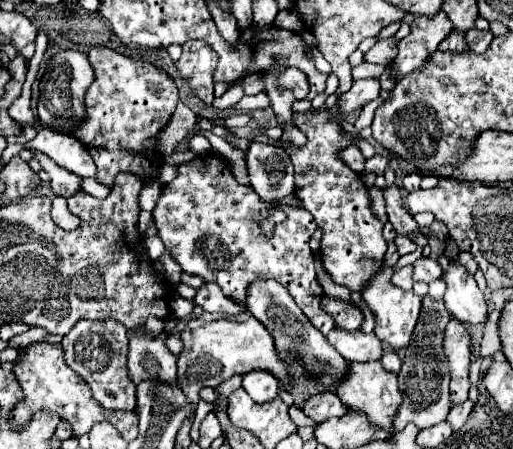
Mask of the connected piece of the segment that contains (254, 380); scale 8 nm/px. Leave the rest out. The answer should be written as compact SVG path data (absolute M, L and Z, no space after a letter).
M253 371L253 373L243 375L243 385L241 387L247 391L247 395L255 403L265 403L265 401L271 401L273 397L277 397L279 381L275 377L271 377L271 373Z

